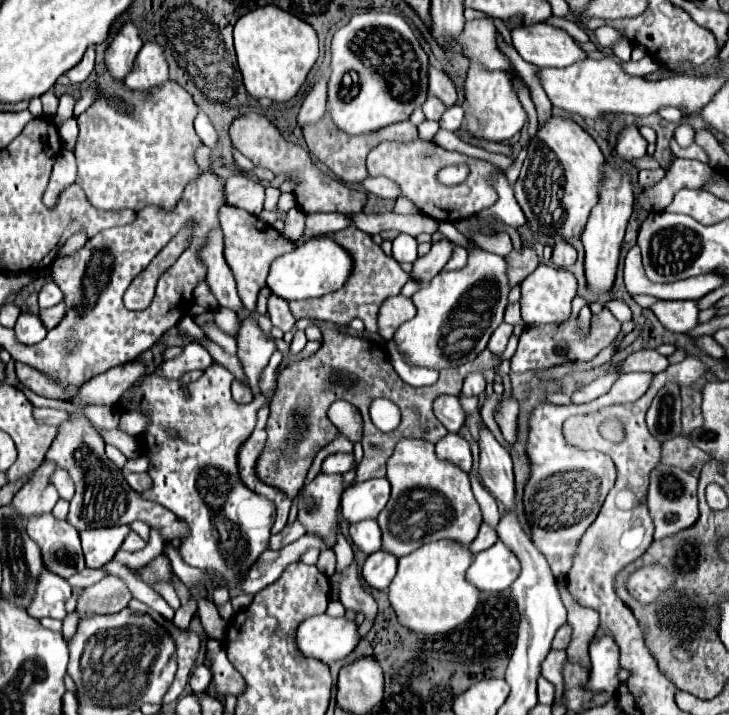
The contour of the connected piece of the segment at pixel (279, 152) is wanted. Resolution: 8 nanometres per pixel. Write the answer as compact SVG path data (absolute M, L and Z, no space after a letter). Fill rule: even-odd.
M246 114L246 116L236 118L230 126L230 138L232 138L234 148L238 152L242 152L246 158L250 158L254 162L254 166L268 168L274 174L288 172L290 178L300 180L294 194L298 200L298 208L302 212L360 212L364 208L364 202L366 202L364 192L350 190L342 182L330 178L320 168L316 168L308 150L284 140L284 136L278 132L278 128L270 120L266 120L264 116Z

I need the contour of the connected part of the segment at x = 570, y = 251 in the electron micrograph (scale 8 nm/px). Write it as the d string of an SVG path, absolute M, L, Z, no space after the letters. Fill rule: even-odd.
M556 240L552 252L552 264L556 264L556 268L570 268L574 262L576 262L574 246L564 240Z

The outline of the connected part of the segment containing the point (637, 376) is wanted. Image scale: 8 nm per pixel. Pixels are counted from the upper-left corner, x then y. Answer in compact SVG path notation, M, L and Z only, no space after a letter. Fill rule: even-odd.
M632 372L620 376L612 390L588 404L554 406L550 402L540 404L530 416L530 436L528 436L528 456L532 462L532 476L524 490L526 518L532 526L532 540L546 556L556 578L564 578L572 568L572 556L576 554L576 544L588 526L596 520L606 494L616 482L616 466L610 456L598 452L578 452L570 448L562 436L562 424L574 414L592 414L610 404L636 402L652 384L650 372Z

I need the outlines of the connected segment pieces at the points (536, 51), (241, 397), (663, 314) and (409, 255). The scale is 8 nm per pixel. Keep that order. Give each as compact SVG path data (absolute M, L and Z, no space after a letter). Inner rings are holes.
M544 22L532 26L516 26L512 30L512 44L518 54L540 68L566 68L586 58L586 52L564 30Z
M235 380L231 386L231 392L234 400L240 404L246 404L252 401L253 394L251 389L244 383Z
M658 302L652 306L662 326L674 334L684 334L698 324L698 302Z
M398 234L392 240L392 256L398 262L414 262L418 258L418 242L410 234Z

